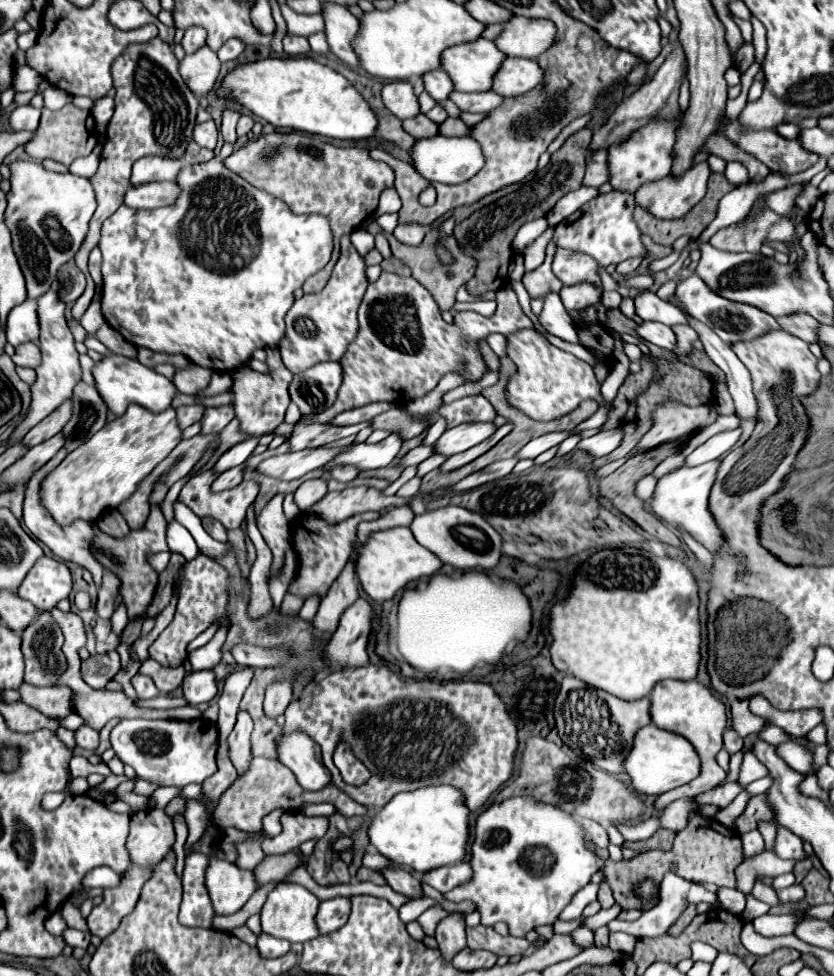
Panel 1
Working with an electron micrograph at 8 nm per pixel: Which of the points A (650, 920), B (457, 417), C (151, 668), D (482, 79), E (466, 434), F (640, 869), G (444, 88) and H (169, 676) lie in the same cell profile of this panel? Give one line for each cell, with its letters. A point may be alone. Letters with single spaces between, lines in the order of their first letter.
A
B
C H
D
E
F
G

